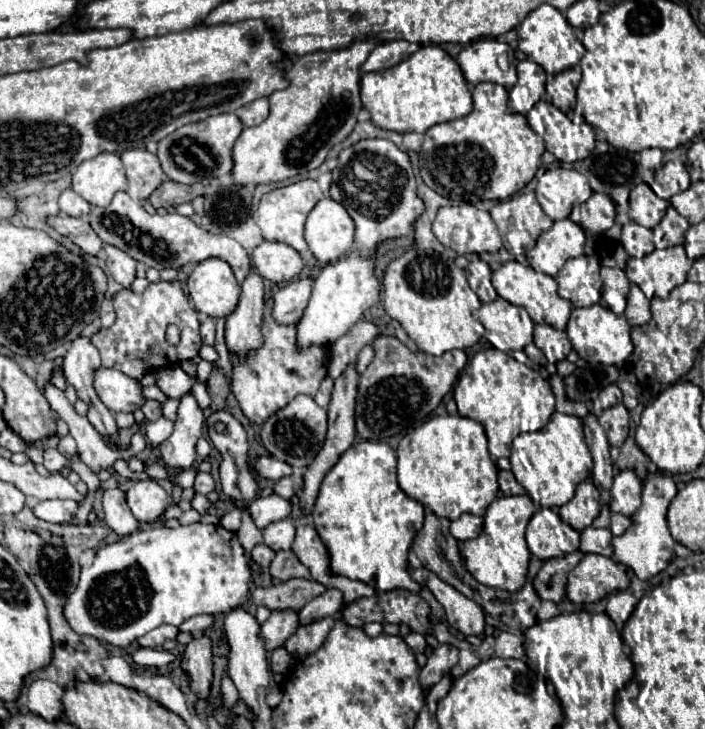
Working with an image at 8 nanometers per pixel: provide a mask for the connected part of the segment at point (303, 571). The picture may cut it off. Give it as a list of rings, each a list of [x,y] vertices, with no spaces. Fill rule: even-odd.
[[[278,551],[272,565],[270,565],[270,575],[278,581],[288,581],[288,579],[310,579],[310,571],[298,561],[298,557],[292,551]]]

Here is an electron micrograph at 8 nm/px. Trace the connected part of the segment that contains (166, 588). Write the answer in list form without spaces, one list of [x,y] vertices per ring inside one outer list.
[[[194,523],[186,527],[150,527],[140,529],[112,545],[102,545],[96,551],[94,563],[82,569],[78,589],[66,599],[64,613],[72,629],[82,635],[92,635],[116,647],[128,647],[158,625],[180,625],[194,615],[230,613],[248,599],[250,591],[250,561],[234,531],[224,529],[220,523]]]

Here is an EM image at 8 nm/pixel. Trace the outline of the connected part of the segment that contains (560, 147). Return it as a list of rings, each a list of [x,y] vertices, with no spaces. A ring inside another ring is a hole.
[[[538,101],[526,118],[530,127],[546,141],[546,151],[562,163],[586,159],[594,151],[594,129],[588,123],[572,123],[560,109],[546,101]]]

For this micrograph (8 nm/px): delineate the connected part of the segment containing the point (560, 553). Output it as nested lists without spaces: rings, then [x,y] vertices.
[[[540,509],[528,523],[526,543],[532,555],[546,561],[552,557],[564,557],[572,553],[574,547],[578,549],[580,535],[570,525],[564,525],[564,531],[562,531],[560,515],[554,509]]]

